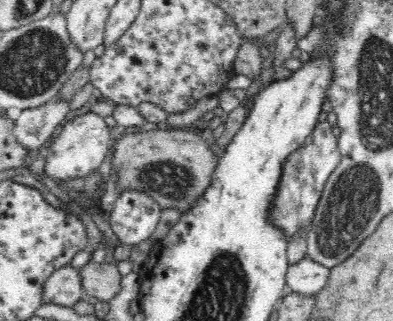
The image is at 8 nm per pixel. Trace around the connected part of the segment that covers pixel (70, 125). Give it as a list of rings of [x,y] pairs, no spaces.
[[[88,112],[84,116],[78,116],[70,122],[66,122],[62,126],[62,132],[58,134],[58,138],[52,138],[52,144],[48,146],[48,152],[46,152],[46,174],[48,178],[52,178],[56,184],[62,180],[62,178],[68,178],[68,176],[84,176],[88,174],[90,170],[96,170],[102,166],[106,154],[110,152],[110,120],[108,118],[102,118],[94,112]]]

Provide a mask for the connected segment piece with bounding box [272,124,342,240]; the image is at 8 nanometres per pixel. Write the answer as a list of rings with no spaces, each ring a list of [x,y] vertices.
[[[316,126],[316,130],[306,138],[304,146],[298,148],[284,164],[284,172],[282,172],[282,182],[278,188],[278,196],[274,200],[274,222],[278,226],[282,226],[282,230],[286,232],[286,238],[290,240],[292,236],[296,236],[296,232],[300,232],[302,228],[306,230],[314,210],[318,206],[318,200],[322,196],[322,190],[332,174],[332,170],[338,166],[342,154],[338,150],[338,138],[332,134],[330,126]]]

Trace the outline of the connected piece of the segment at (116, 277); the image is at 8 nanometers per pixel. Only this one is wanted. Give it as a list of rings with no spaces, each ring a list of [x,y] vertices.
[[[116,246],[116,252],[112,254],[112,262],[94,262],[90,260],[82,270],[82,286],[84,286],[84,294],[88,298],[98,298],[100,302],[112,302],[120,290],[122,290],[122,278],[118,264],[126,262],[132,254],[134,246]]]

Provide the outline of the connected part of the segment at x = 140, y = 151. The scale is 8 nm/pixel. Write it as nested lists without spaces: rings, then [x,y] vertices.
[[[176,128],[176,130],[152,130],[126,134],[114,140],[114,160],[112,170],[118,174],[118,194],[126,188],[150,194],[162,208],[176,208],[182,214],[194,202],[200,202],[204,192],[212,184],[212,176],[218,166],[218,156],[214,154],[212,140],[204,140],[196,128]]]

